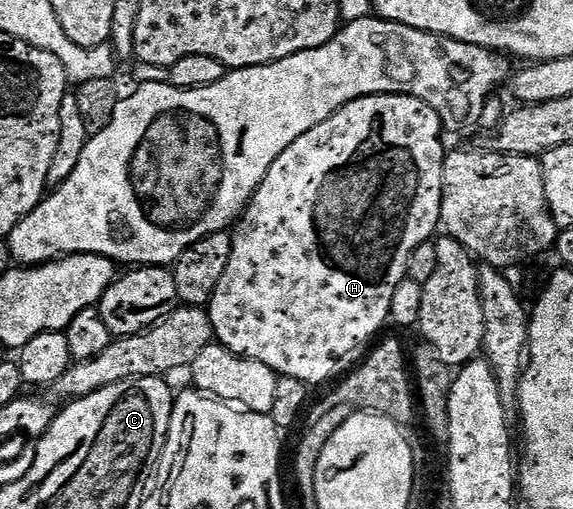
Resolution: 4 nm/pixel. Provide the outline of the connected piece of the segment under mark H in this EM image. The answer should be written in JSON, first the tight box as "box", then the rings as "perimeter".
{"box":[207,94,447,384],"perimeter":[[[372,94],[366,98],[356,98],[353,102],[348,102],[342,110],[336,110],[334,114],[327,120],[323,120],[318,126],[312,126],[311,129],[303,136],[299,136],[299,140],[295,140],[295,144],[287,147],[275,160],[275,164],[271,164],[271,168],[267,172],[267,176],[259,184],[259,188],[253,193],[253,199],[250,200],[245,208],[244,214],[237,219],[231,230],[233,243],[231,244],[231,256],[227,260],[227,268],[223,272],[223,276],[219,276],[219,284],[215,288],[213,295],[209,300],[207,313],[211,324],[213,325],[213,337],[220,345],[227,347],[232,354],[239,355],[240,358],[250,358],[251,360],[259,360],[259,364],[267,364],[267,368],[271,368],[279,376],[286,378],[298,378],[306,384],[314,384],[313,382],[325,382],[333,374],[333,369],[337,366],[340,358],[345,358],[352,352],[356,346],[361,346],[368,340],[372,334],[377,334],[381,330],[381,325],[390,321],[389,309],[391,308],[392,297],[395,294],[396,286],[407,278],[409,268],[409,257],[415,248],[419,248],[419,244],[430,241],[438,233],[439,223],[441,220],[441,168],[445,163],[447,146],[441,143],[441,133],[443,127],[441,117],[431,108],[427,108],[427,104],[423,104],[423,100],[412,98],[406,94]]]}

